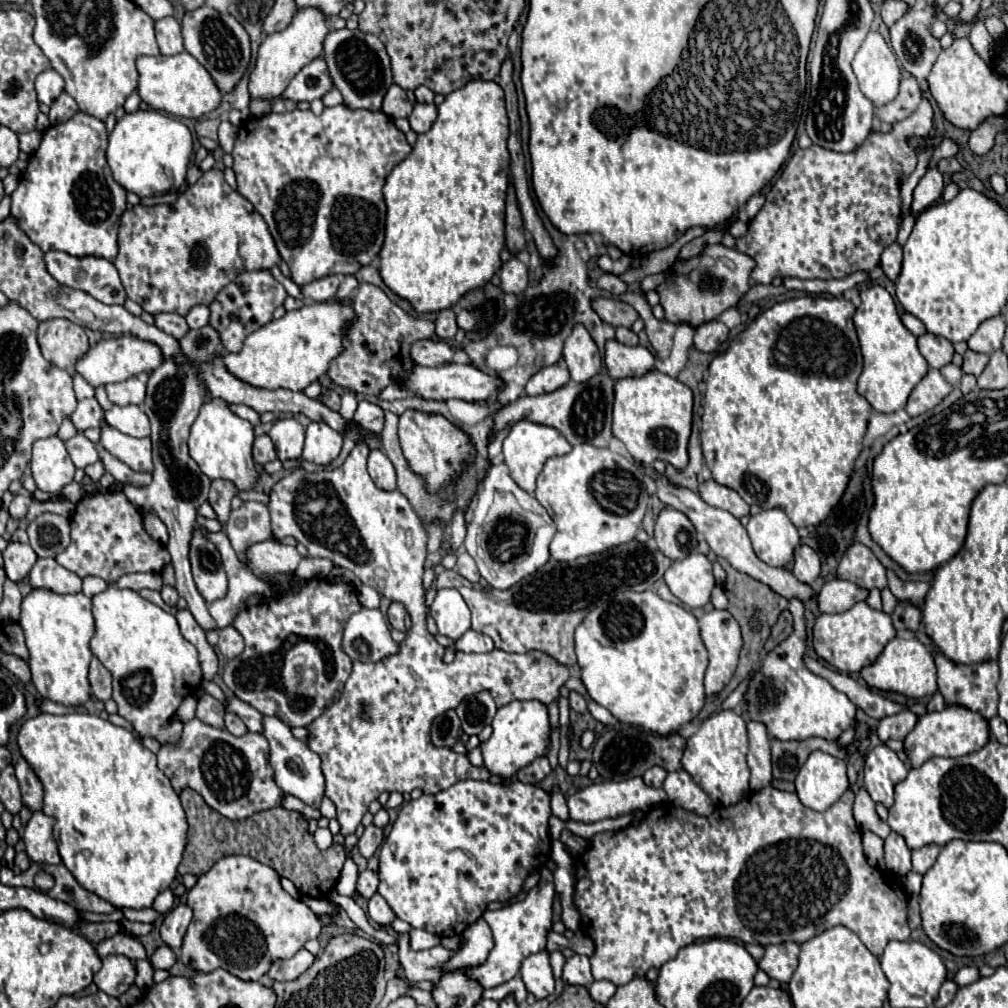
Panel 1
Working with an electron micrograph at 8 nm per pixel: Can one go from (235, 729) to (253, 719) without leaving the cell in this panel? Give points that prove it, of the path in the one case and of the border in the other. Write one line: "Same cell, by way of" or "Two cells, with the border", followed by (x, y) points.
Two cells, with the border (226, 709), (234, 712), (242, 719), (244, 725), (248, 728), (248, 732)

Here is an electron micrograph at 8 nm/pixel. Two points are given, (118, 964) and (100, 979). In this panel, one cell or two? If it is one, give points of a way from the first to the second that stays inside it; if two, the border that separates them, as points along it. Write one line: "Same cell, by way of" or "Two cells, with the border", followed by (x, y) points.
Same cell, by way of (109, 968)

